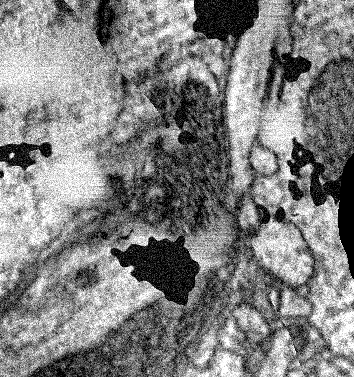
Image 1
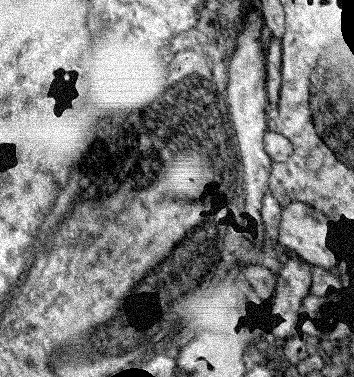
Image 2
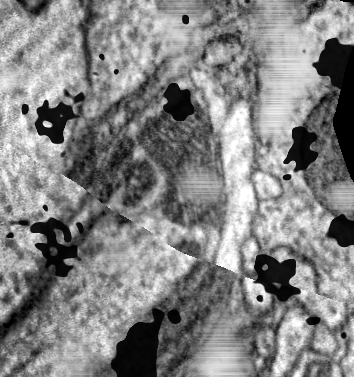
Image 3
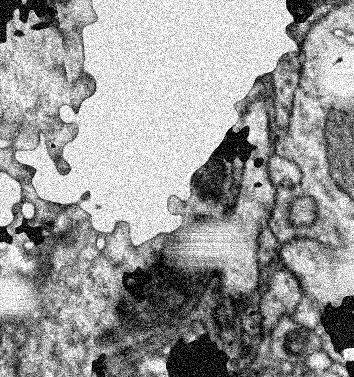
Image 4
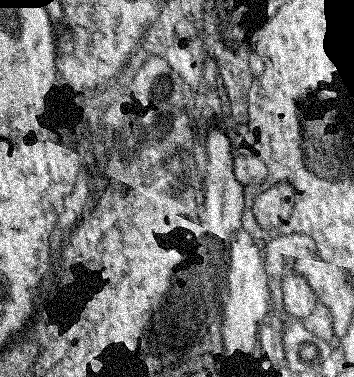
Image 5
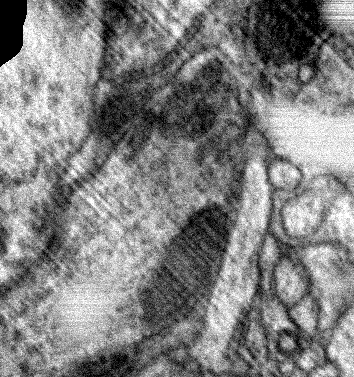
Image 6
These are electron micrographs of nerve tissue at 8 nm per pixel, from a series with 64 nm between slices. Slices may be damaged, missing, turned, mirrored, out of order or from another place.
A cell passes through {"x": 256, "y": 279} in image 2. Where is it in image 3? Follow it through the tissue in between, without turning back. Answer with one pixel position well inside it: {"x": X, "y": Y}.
{"x": 265, "y": 338}

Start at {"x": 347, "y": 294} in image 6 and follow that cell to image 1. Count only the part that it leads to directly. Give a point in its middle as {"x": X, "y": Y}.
{"x": 280, "y": 248}

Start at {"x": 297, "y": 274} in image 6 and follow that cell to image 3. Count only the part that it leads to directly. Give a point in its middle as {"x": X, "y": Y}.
{"x": 297, "y": 331}

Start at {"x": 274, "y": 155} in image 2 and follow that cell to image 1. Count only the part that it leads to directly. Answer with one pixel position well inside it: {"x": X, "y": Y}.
{"x": 264, "y": 161}

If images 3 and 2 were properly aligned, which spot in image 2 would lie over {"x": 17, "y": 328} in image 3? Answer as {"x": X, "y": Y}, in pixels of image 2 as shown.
{"x": 20, "y": 306}

